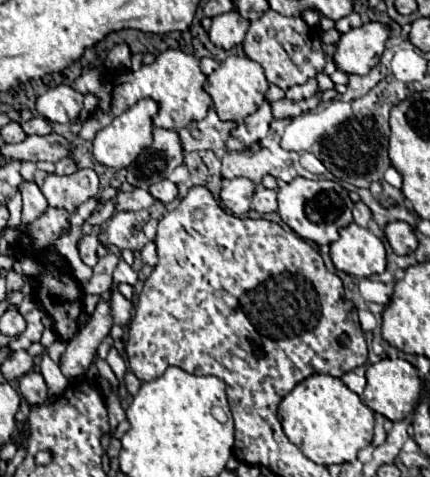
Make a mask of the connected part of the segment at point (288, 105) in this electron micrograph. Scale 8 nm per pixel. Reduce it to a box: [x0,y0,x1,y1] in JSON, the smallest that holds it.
[271,96,319,120]

